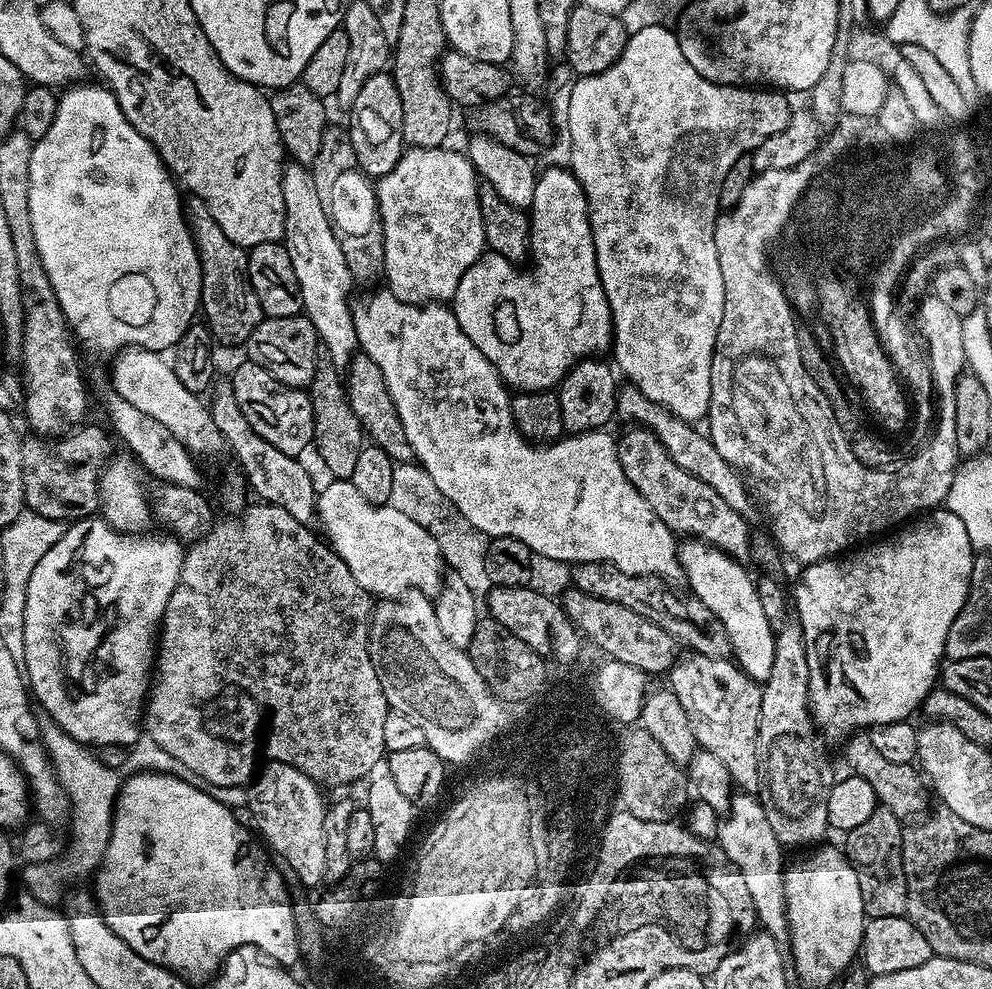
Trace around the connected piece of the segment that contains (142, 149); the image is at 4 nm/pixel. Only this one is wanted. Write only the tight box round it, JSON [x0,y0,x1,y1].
[30,82,202,354]

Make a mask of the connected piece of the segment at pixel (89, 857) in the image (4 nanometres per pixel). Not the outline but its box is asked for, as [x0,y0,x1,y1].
[24,714,122,904]

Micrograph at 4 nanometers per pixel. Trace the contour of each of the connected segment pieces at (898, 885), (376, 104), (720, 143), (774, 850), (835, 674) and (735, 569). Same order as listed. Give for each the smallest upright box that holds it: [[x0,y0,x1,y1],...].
[[846,807,908,920],[346,71,406,178],[568,26,793,422],[718,794,788,946],[794,506,974,742],[678,539,776,682]]

